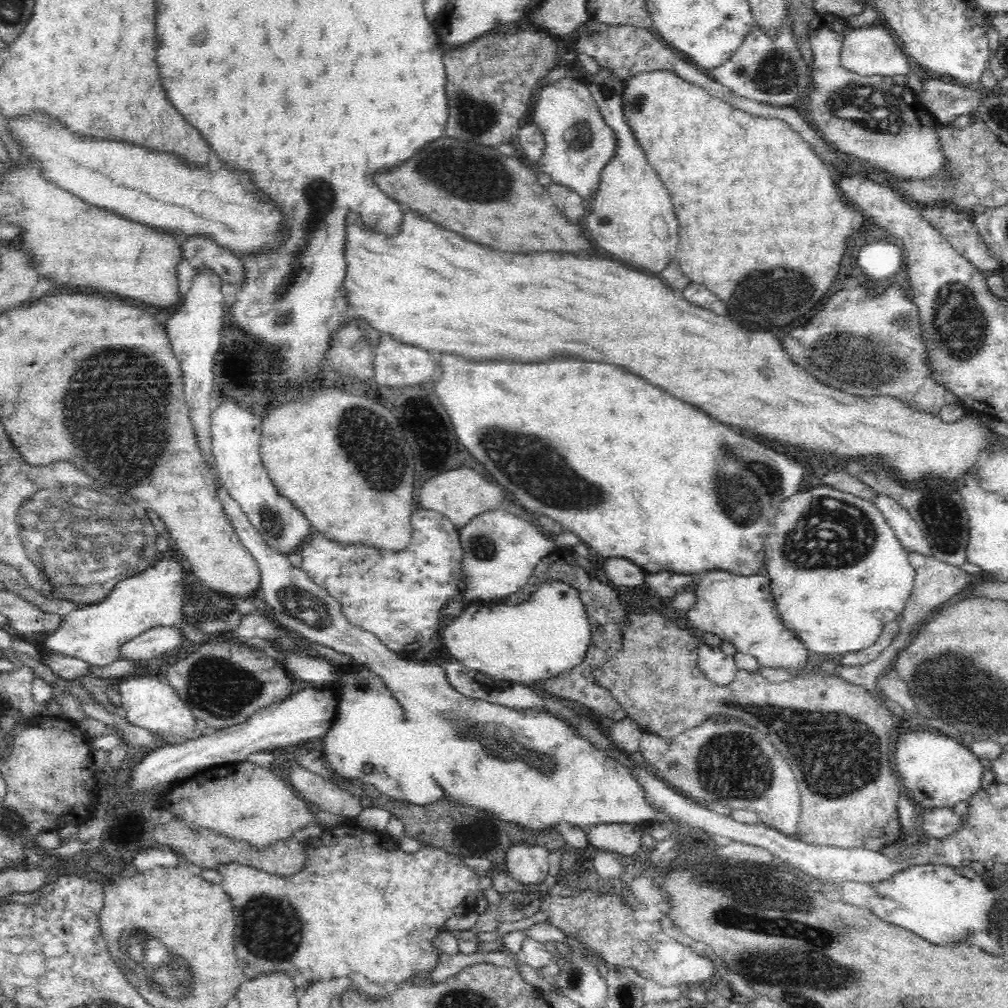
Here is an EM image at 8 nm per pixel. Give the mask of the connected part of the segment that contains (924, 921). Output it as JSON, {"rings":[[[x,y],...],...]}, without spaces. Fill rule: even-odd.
{"rings":[[[916,865],[894,873],[888,880],[876,884],[880,896],[890,898],[904,908],[896,912],[874,910],[882,920],[907,928],[938,945],[951,945],[962,940],[972,930],[986,930],[990,912],[1000,904],[1000,891],[991,887],[988,878],[968,867],[948,865]]]}

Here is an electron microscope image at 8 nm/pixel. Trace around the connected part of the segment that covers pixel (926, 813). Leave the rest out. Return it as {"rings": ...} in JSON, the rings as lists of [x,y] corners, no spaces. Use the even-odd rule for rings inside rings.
{"rings":[[[953,808],[920,809],[921,818],[918,821],[918,829],[922,836],[942,838],[960,828],[965,816],[959,816]]]}

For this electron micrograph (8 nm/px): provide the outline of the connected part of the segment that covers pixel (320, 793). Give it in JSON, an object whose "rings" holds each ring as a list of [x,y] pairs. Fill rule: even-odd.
{"rings":[[[302,765],[294,766],[290,770],[290,776],[286,776],[286,772],[283,775],[301,798],[310,804],[317,804],[321,811],[349,820],[358,817],[364,810],[358,796],[354,796],[348,793],[344,787],[308,771]]]}

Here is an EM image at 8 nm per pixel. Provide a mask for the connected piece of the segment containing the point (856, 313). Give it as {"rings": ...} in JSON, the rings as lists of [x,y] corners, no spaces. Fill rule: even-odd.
{"rings":[[[898,284],[886,288],[874,296],[868,288],[858,286],[854,290],[840,290],[826,302],[824,310],[816,314],[806,326],[798,326],[784,338],[784,350],[790,354],[794,364],[806,368],[812,376],[854,396],[893,396],[920,412],[938,414],[944,406],[957,403],[956,395],[932,377],[932,365],[926,355],[926,344],[922,341],[922,326],[918,308],[906,296]]]}

